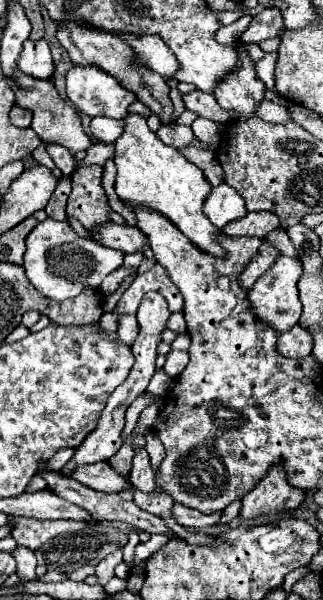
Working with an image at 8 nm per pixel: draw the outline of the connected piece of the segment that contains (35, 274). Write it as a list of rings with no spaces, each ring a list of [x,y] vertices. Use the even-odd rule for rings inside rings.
[[[46,218],[28,234],[22,266],[28,280],[32,280],[38,292],[44,292],[44,296],[52,296],[54,300],[66,300],[78,296],[86,286],[98,288],[110,272],[122,266],[122,258],[124,254],[120,250],[112,250],[78,236],[68,222]]]

